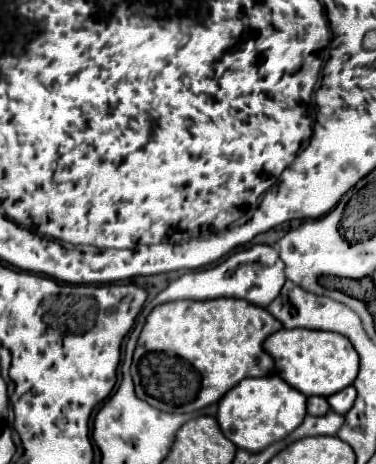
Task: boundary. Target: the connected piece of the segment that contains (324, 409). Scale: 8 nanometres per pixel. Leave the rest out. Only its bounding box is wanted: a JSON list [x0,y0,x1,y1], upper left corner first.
[307,396,329,416]

